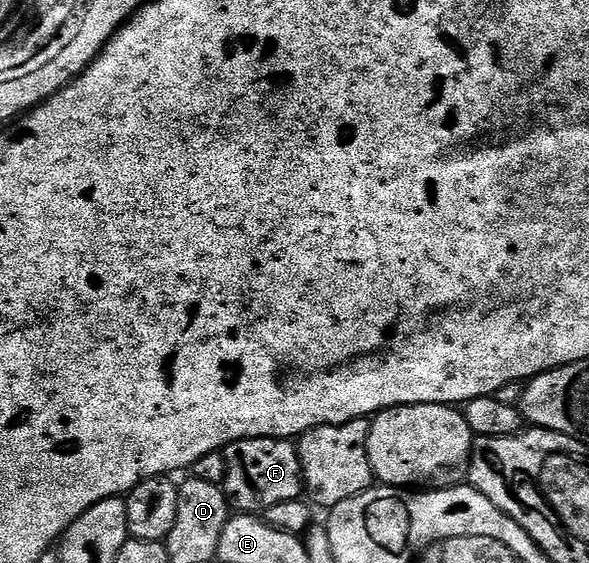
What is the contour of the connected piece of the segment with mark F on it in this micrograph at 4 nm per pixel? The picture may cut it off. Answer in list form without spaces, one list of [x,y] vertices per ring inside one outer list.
[[[255,437],[235,441],[223,450],[226,479],[222,486],[229,502],[241,513],[263,514],[274,503],[299,501],[305,492],[299,448],[283,437]]]

